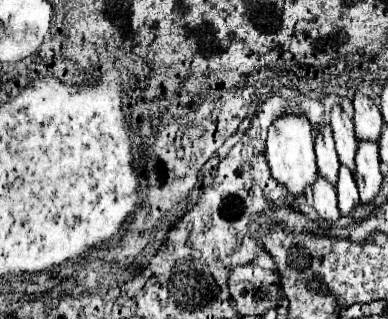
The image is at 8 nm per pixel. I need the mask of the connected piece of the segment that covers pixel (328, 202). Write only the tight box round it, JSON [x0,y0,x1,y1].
[312,178,340,222]

